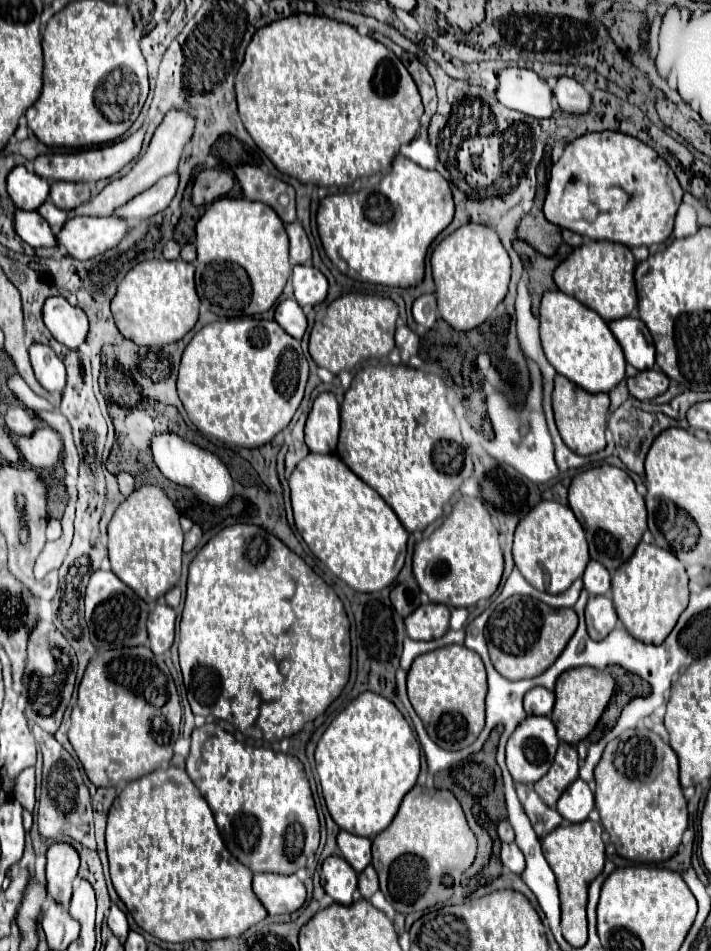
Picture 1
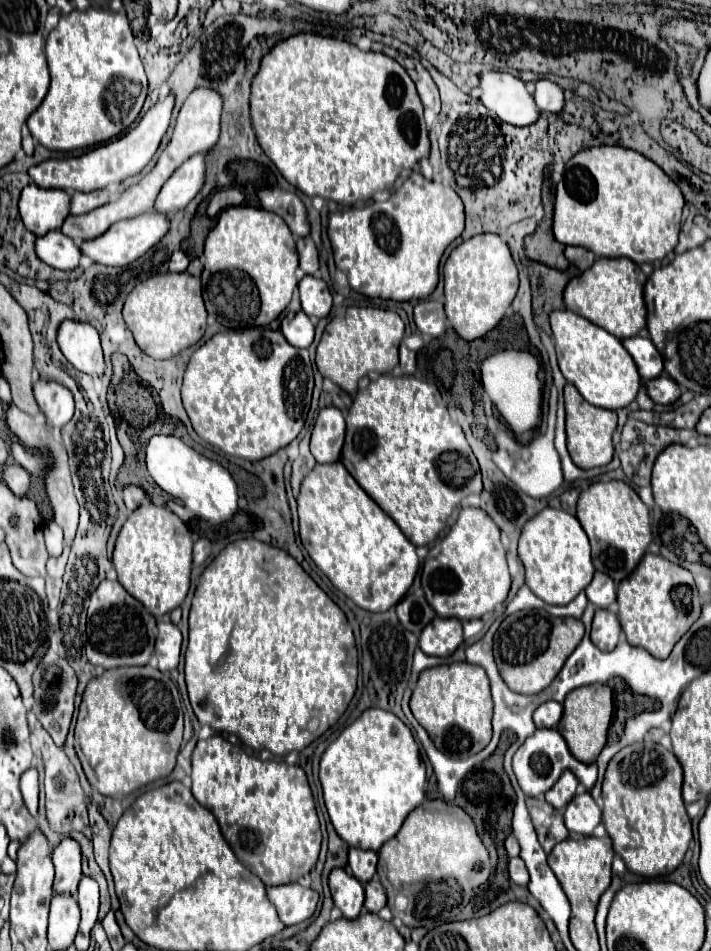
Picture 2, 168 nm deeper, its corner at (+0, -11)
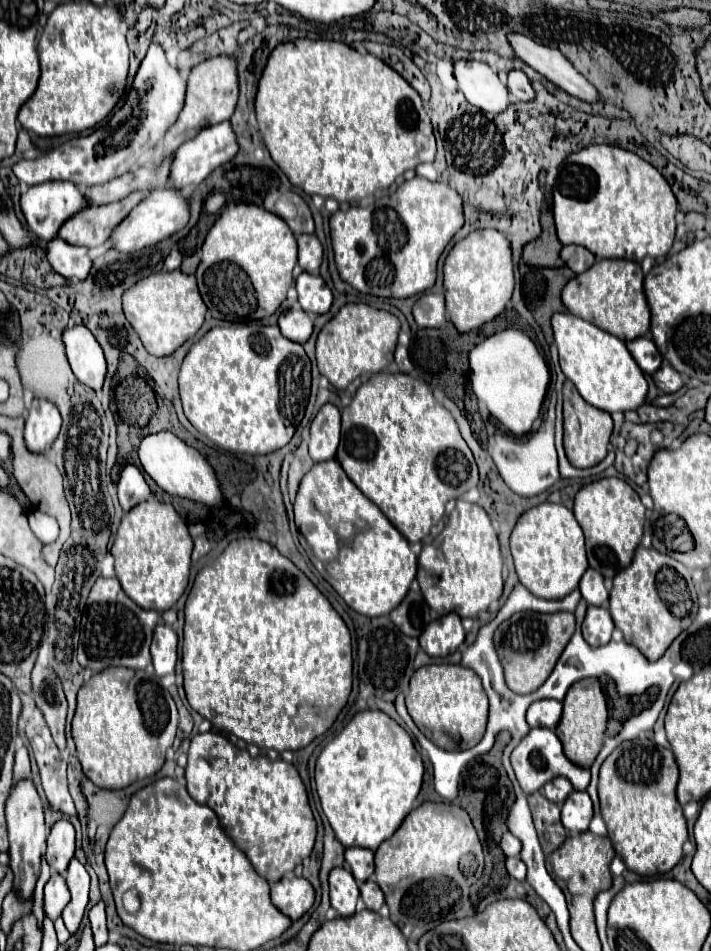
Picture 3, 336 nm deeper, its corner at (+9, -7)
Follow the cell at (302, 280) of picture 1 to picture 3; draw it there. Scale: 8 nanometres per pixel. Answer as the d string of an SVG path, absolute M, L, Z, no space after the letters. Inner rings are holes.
M301 272L295 280L295 288L299 292L299 304L309 314L325 314L333 304L333 292L325 284L321 276Z

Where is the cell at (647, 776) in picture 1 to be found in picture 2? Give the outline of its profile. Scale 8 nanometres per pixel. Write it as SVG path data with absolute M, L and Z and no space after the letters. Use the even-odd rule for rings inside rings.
M652 740L636 742L622 748L608 762L604 782L602 782L602 800L604 800L602 820L608 836L612 838L614 852L626 862L626 868L630 872L654 878L654 876L664 876L674 872L682 862L692 840L692 826L690 826L690 818L686 814L680 790L682 790L682 768L676 756Z

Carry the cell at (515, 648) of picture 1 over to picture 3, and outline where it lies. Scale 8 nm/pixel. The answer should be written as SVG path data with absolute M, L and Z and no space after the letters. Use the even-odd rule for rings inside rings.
M521 612L505 620L495 632L495 648L505 668L507 686L517 694L535 692L549 678L573 632L575 632L575 616L571 612L557 612L557 614Z

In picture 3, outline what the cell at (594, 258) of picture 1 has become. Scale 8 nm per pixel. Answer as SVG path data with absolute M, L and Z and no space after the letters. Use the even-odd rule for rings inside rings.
M601 260L587 272L575 276L563 288L563 304L567 310L601 330L621 338L623 342L641 338L649 332L651 312L643 290L643 270L631 260Z

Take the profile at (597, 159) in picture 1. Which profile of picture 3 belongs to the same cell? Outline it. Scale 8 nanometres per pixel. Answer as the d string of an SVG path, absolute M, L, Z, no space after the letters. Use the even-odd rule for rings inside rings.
M609 144L587 146L567 156L561 164L557 184L553 188L553 216L561 244L585 246L597 258L623 258L641 262L645 256L667 256L675 240L675 212L675 194L659 170L633 152Z

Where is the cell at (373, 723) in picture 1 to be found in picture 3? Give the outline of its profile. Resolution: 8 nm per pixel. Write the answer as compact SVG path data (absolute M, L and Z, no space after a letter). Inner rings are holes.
M365 710L353 716L353 720L337 734L321 752L315 766L315 782L319 800L337 840L343 846L361 846L377 850L381 842L391 838L403 824L405 816L413 810L413 802L423 782L423 760L415 750L411 736L387 714L379 710Z

